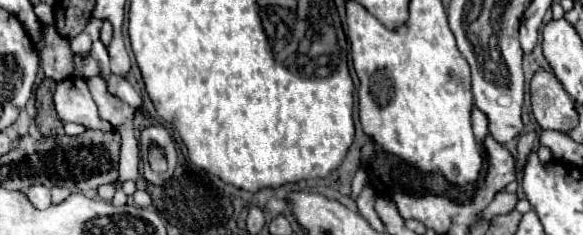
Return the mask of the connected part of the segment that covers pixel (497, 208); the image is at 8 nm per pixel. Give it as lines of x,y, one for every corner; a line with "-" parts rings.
499,190
495,194
495,198
491,200
491,204
487,206
487,210
483,212
483,218
495,218
499,214
509,214
511,210
515,210
515,204
517,204
517,194
515,192
505,192
505,190

